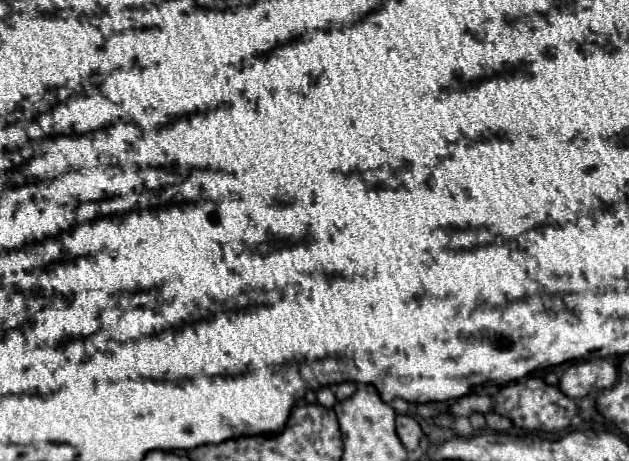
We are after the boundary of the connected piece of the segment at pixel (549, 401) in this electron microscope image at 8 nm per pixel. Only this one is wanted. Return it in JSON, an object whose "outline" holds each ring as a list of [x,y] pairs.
{"outline":[[[526,378],[522,382],[516,382],[512,386],[506,386],[506,388],[498,390],[492,396],[488,396],[488,394],[484,394],[484,396],[470,394],[470,396],[464,396],[464,398],[460,398],[460,400],[456,400],[452,404],[452,412],[456,416],[470,416],[474,412],[486,414],[490,410],[508,416],[520,428],[546,430],[546,432],[560,432],[560,430],[564,430],[570,424],[570,420],[578,414],[578,406],[576,406],[576,402],[572,398],[564,396],[558,388],[548,386],[540,378]]]}

